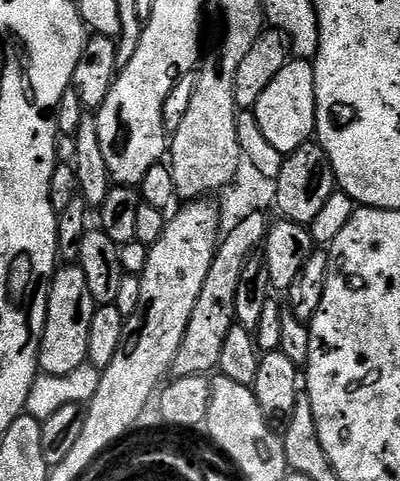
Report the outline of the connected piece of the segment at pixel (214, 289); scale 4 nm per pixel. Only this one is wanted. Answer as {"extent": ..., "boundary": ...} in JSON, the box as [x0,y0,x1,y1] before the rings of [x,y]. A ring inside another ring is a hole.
{"extent":[170,212,270,378],"boundary":[[[261,212],[249,216],[234,229],[234,232],[223,235],[216,255],[212,261],[210,272],[206,276],[206,284],[202,284],[202,292],[198,296],[198,304],[194,308],[194,316],[190,316],[190,324],[186,328],[186,336],[178,348],[178,356],[174,356],[170,371],[172,378],[211,375],[219,367],[222,360],[222,343],[232,326],[237,325],[235,316],[235,296],[242,270],[247,262],[263,247],[264,238],[268,235],[270,218]]]}

